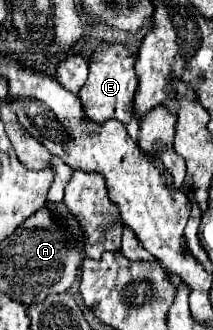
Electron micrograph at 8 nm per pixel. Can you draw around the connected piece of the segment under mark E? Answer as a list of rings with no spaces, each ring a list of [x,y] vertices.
[[[101,44],[89,62],[89,78],[79,92],[83,102],[85,116],[93,122],[105,122],[115,118],[123,124],[129,124],[135,118],[133,112],[133,98],[137,90],[137,76],[135,76],[135,56],[121,44]]]

